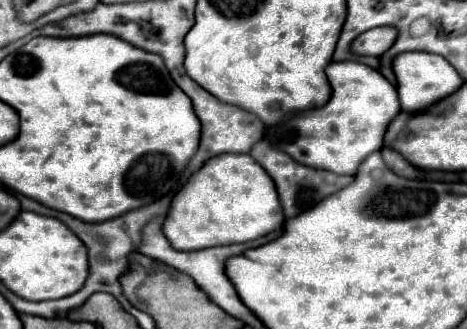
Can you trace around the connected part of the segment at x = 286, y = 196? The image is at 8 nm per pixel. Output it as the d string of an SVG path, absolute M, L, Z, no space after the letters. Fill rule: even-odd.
M261 139L255 143L255 147L251 149L251 157L271 175L271 179L277 185L279 191L279 199L283 203L283 211L287 215L287 219L297 217L305 211L309 211L311 207L315 207L317 203L323 201L323 197L329 197L337 191L341 191L343 187L353 183L353 177L349 175L335 175L331 171L323 171L323 169L315 169L315 167L305 167L303 163L297 163L293 157L289 157L287 153L279 151L277 147L271 147L269 139Z

